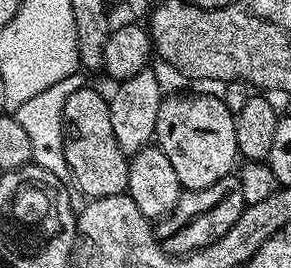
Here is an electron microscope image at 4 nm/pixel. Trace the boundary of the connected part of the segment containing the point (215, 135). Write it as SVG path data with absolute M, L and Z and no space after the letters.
M170 95L163 98L160 113L156 113L156 129L154 139L156 146L172 161L172 169L176 169L176 177L187 191L204 189L208 185L216 185L226 175L235 170L234 162L239 162L236 145L235 112L228 109L225 98L214 95Z

